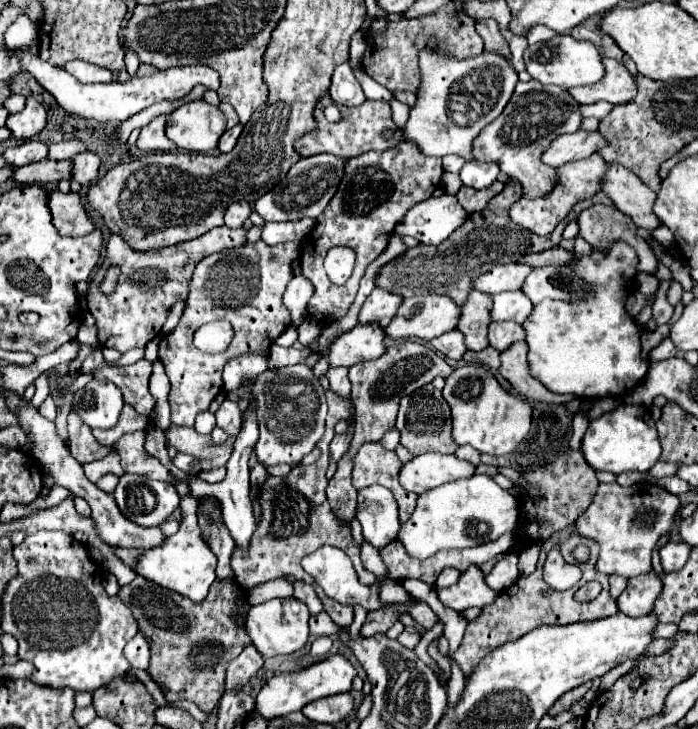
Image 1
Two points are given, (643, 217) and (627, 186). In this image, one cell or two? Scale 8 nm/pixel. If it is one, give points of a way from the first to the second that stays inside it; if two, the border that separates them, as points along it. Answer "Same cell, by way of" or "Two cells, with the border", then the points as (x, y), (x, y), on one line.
Same cell, by way of (639, 199)

